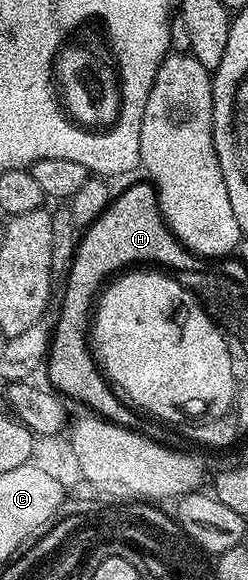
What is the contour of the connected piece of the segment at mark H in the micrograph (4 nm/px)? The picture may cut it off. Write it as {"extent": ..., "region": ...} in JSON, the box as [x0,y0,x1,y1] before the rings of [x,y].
{"extent":[46,183,202,430],"region":[[[143,183],[128,187],[121,196],[119,193],[112,203],[109,204],[108,209],[94,223],[87,225],[83,229],[84,237],[78,240],[78,243],[75,245],[73,262],[69,268],[68,277],[62,284],[62,287],[64,287],[64,297],[60,300],[60,317],[54,320],[54,327],[51,331],[51,344],[48,347],[46,361],[46,373],[48,372],[49,380],[47,383],[61,397],[67,398],[69,401],[72,399],[77,400],[80,404],[85,404],[88,407],[85,409],[89,413],[99,416],[102,420],[107,420],[109,424],[116,424],[119,428],[131,428],[133,430],[143,429],[145,417],[137,414],[121,399],[117,389],[106,379],[93,349],[90,347],[90,321],[94,316],[94,305],[97,303],[98,293],[109,277],[119,273],[121,270],[127,269],[129,266],[159,266],[161,269],[171,270],[176,274],[183,274],[199,269],[202,264],[201,257],[191,252],[172,233],[172,229],[169,228],[164,220],[164,215],[160,209],[160,200],[156,197],[155,187],[151,183]]]}

